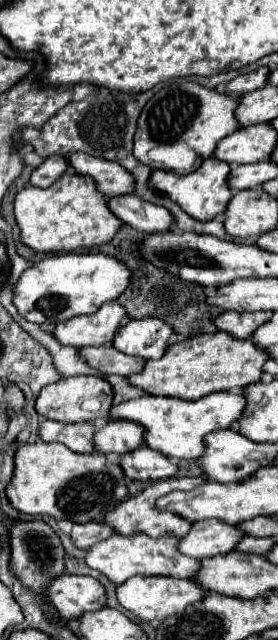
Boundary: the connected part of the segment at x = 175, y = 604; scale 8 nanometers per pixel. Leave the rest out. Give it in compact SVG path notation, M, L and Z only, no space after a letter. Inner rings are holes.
M133 576L121 586L117 586L117 602L143 622L163 620L171 614L179 614L191 602L197 602L199 598L205 598L207 594L209 592L201 590L193 580L179 580L179 578L169 578L169 576Z

